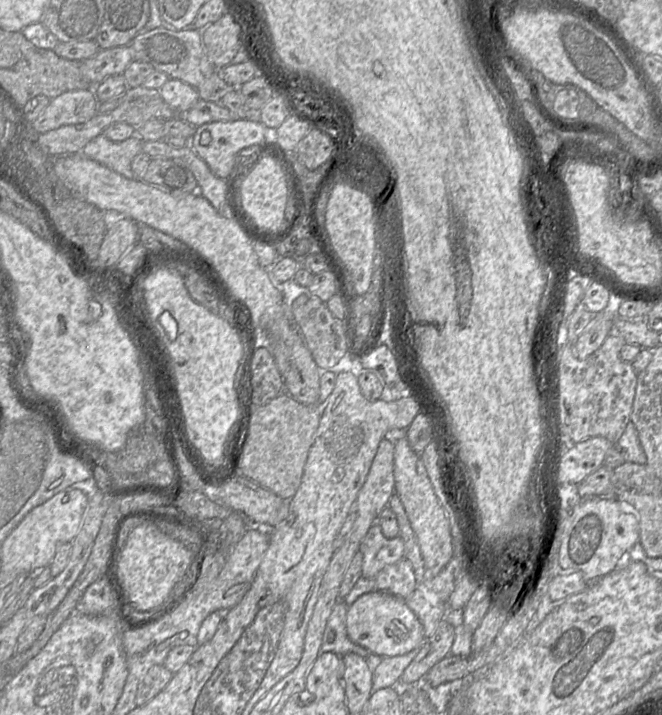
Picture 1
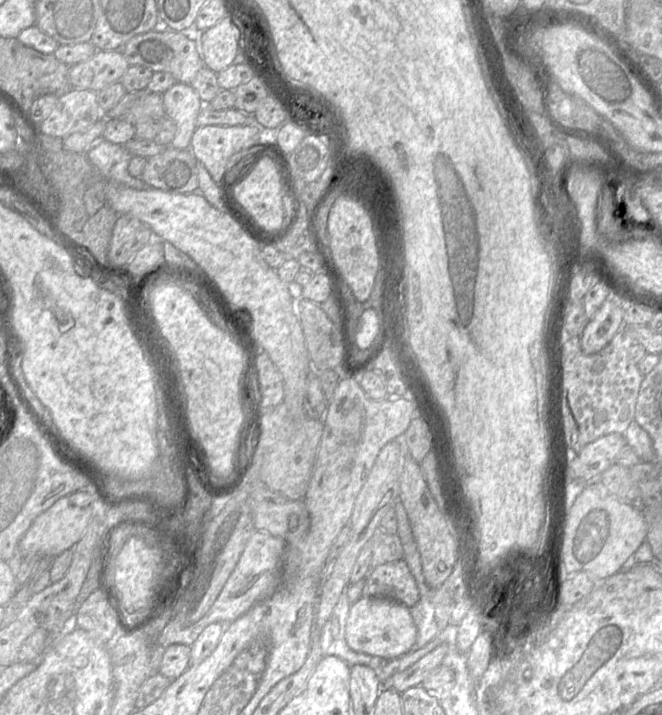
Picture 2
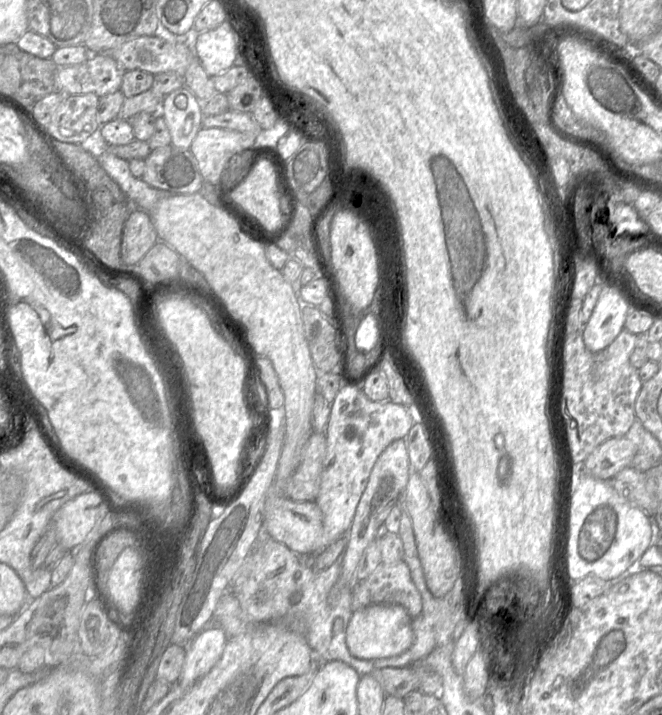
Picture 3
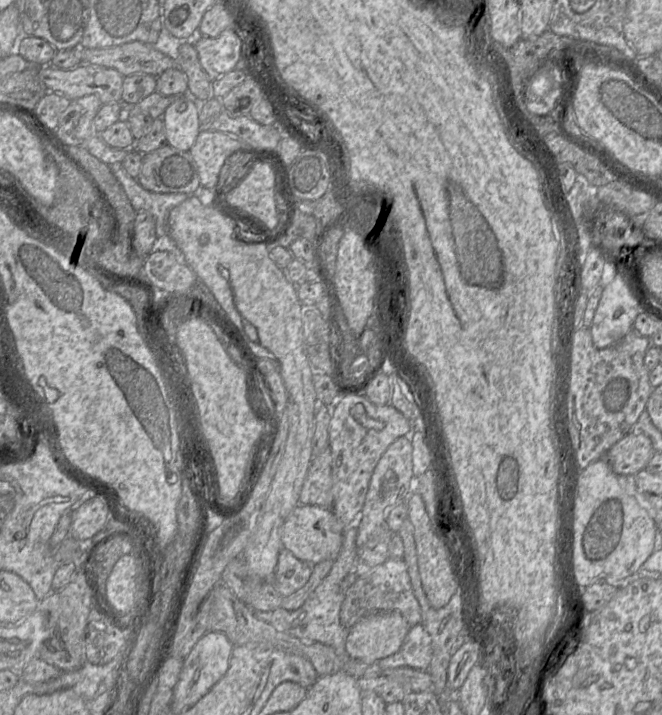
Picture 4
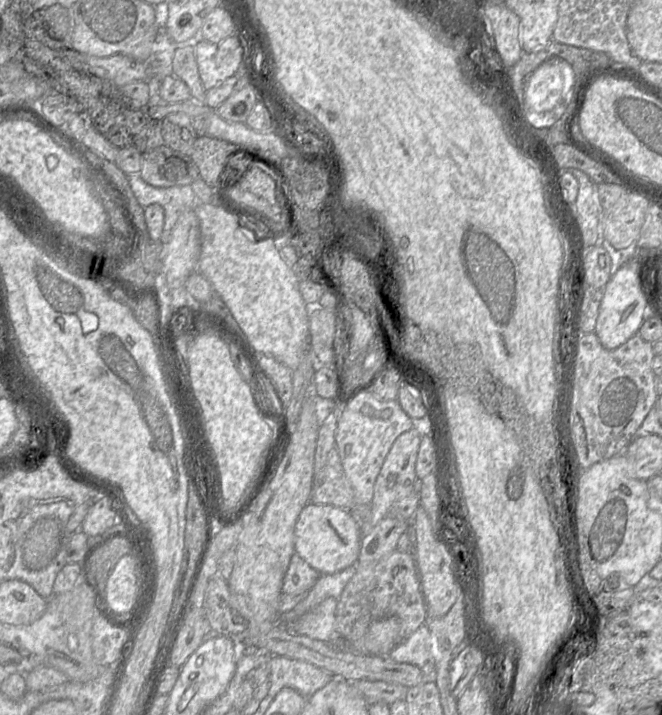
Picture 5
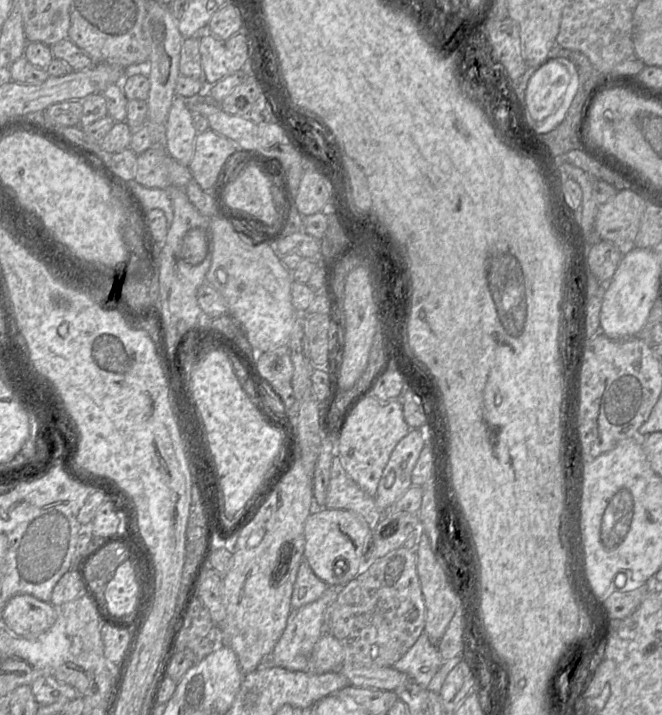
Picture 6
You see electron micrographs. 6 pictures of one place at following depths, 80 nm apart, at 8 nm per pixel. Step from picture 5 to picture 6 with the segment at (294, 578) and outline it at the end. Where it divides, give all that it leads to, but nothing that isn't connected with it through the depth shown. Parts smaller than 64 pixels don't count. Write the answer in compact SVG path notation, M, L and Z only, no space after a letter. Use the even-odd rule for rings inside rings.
M304 559L298 569L296 581L291 596L292 609L299 609L319 599L327 589L324 583L313 572L308 562Z

